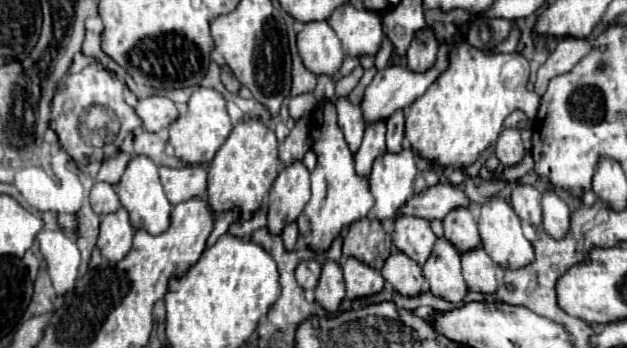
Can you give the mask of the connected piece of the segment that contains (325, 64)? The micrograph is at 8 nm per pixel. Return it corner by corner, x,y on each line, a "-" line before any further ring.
312,21
304,25
298,33
298,51
304,67
314,75
334,75
344,61
340,39
326,21

